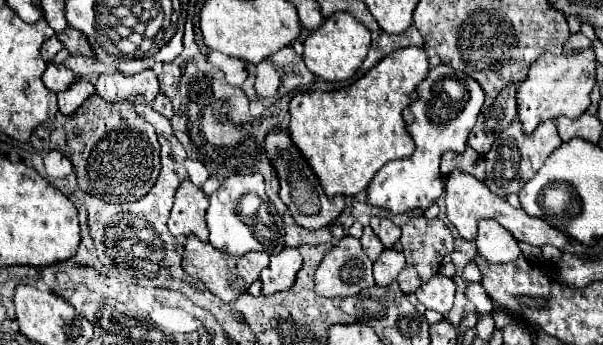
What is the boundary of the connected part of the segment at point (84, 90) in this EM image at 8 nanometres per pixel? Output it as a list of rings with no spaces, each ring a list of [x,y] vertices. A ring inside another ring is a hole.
[[[77,78],[75,84],[71,84],[71,88],[63,90],[57,94],[57,102],[59,102],[59,110],[63,114],[73,114],[89,96],[95,94],[93,84],[89,84],[87,80]]]

